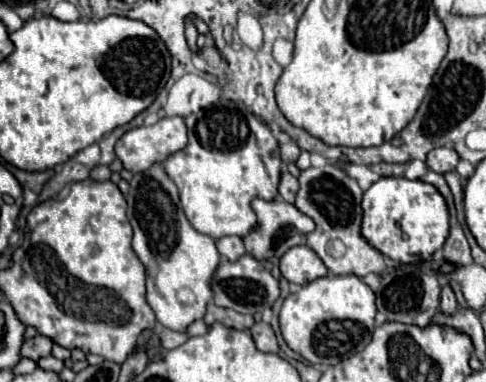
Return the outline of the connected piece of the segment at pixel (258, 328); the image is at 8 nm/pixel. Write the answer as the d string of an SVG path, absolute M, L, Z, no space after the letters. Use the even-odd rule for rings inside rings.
M255 323L251 327L251 335L253 335L253 341L255 341L255 347L263 353L277 353L279 347L277 347L277 339L275 339L275 333L273 329L269 327L269 323Z

